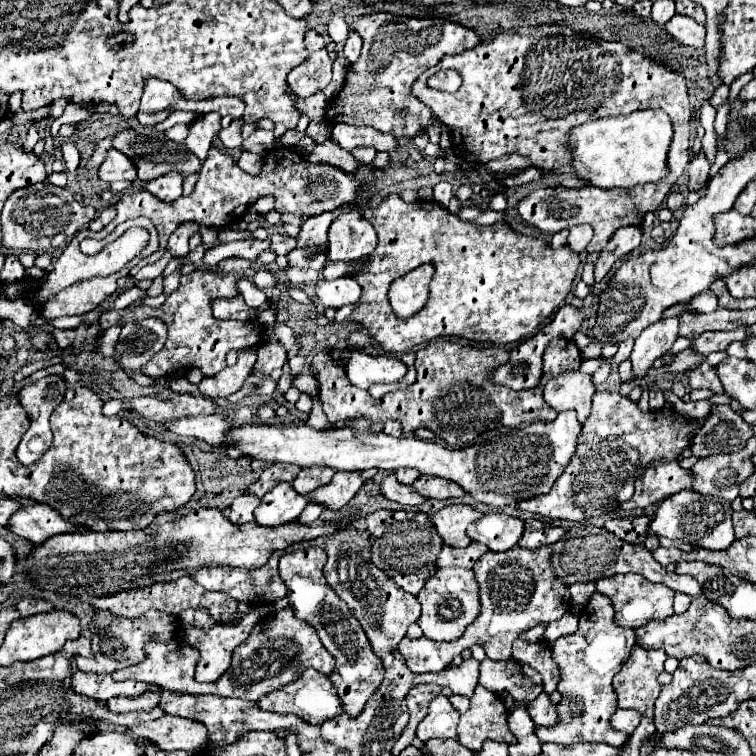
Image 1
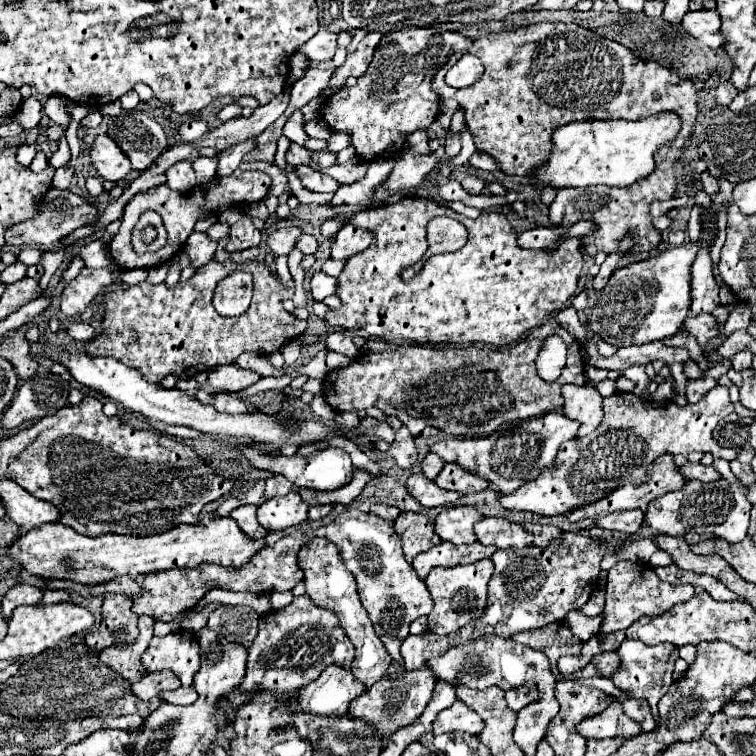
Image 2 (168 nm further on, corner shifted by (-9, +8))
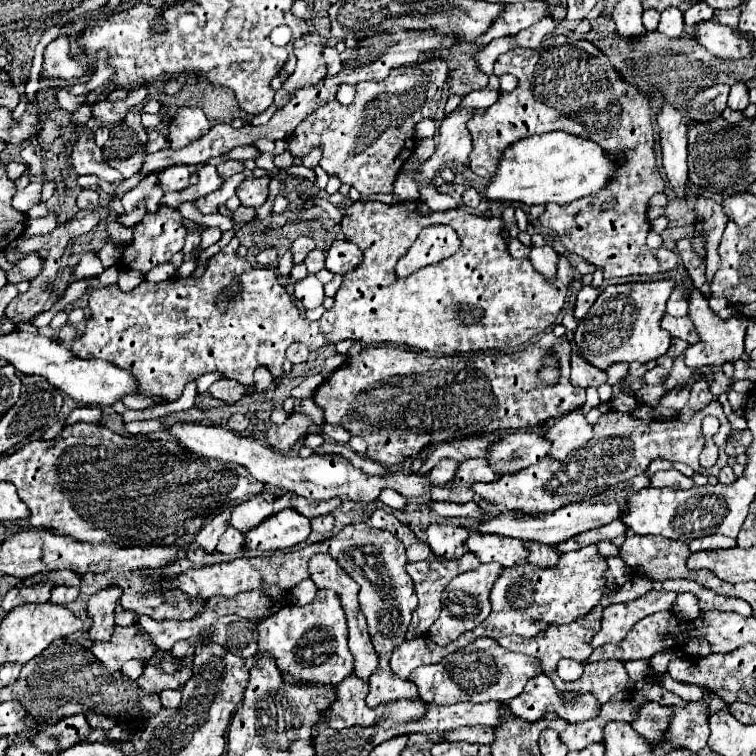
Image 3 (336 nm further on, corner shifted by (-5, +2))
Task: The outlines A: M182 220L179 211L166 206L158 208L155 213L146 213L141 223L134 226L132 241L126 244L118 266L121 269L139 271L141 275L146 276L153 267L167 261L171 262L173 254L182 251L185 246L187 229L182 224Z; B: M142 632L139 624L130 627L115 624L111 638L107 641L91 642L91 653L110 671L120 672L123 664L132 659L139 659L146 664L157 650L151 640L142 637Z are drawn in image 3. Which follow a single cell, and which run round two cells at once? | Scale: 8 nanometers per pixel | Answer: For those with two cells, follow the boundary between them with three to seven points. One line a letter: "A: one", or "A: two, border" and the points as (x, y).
A: one
B: one

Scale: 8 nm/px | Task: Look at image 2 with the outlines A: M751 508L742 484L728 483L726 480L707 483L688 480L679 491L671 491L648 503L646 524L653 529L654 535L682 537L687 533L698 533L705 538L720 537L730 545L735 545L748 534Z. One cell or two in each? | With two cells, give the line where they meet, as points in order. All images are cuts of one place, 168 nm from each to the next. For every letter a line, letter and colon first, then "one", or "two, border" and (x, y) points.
A: one

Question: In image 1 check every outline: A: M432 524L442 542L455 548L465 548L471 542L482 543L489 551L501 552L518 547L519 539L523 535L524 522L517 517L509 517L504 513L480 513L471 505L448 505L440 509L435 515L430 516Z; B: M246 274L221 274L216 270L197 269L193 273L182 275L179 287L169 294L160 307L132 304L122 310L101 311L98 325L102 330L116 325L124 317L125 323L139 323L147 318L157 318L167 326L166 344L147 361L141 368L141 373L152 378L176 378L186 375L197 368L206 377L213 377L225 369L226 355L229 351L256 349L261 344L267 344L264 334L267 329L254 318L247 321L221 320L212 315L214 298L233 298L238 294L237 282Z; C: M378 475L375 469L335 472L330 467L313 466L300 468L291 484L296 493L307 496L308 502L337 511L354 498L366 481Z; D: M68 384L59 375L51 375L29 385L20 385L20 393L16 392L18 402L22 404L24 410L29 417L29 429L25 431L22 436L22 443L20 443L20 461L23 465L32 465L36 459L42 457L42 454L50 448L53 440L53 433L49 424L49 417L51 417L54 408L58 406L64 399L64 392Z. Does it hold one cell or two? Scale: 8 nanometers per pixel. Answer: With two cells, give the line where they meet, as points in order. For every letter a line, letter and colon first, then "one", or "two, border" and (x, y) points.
A: two, border (483, 515), (466, 528), (467, 536), (471, 541)
B: one
C: two, border (335, 472), (326, 484), (314, 488), (306, 495)
D: one

